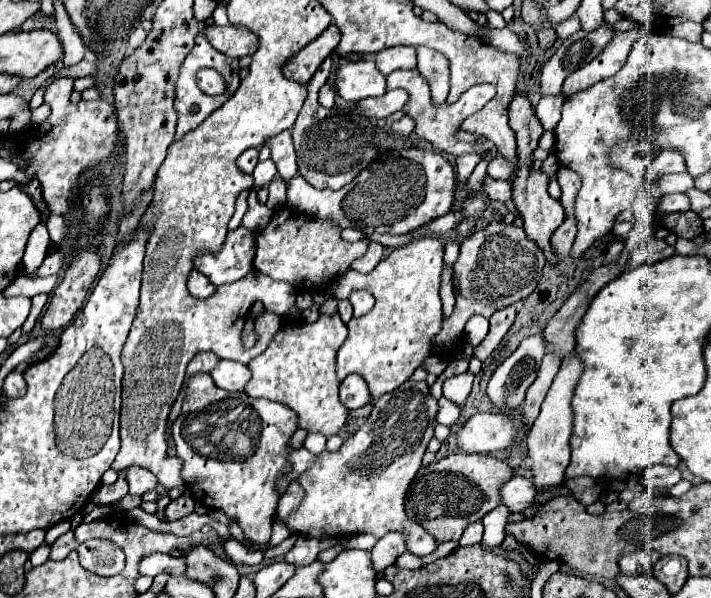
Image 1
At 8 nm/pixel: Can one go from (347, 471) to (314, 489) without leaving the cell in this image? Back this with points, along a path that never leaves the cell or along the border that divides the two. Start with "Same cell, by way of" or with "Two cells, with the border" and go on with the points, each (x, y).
Same cell, by way of (330, 479)

